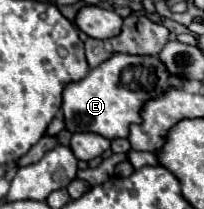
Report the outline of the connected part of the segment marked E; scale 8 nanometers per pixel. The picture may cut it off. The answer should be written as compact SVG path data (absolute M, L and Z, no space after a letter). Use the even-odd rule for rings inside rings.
M115 54L107 62L89 70L89 74L79 82L67 82L63 90L63 120L65 128L75 132L95 132L109 140L127 138L129 124L139 122L139 112L143 102L151 96L159 96L169 86L179 88L181 78L169 76L165 66L157 56L131 56Z

